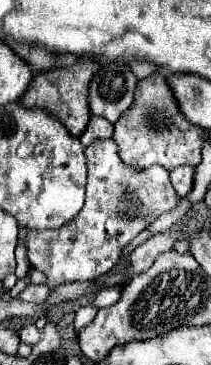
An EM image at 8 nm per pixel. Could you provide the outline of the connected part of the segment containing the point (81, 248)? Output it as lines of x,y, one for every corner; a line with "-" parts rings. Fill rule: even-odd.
113,139
93,141
85,147
85,157
89,177
83,209
59,229
21,229
21,237
27,243
27,257
35,269
47,275
51,289
63,283
95,281
103,277
117,265
123,247
131,239
159,215
171,213
179,205
179,197
169,181
169,171
163,167
133,169
123,165

